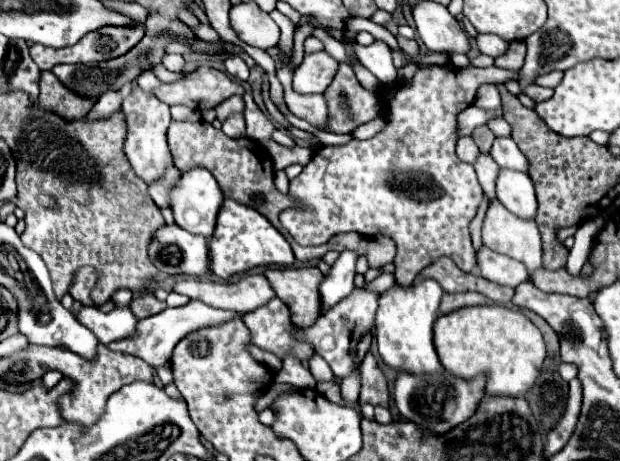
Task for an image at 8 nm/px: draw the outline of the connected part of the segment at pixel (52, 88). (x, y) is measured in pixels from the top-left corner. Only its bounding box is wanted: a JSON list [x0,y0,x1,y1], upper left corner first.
[38,71,94,121]

